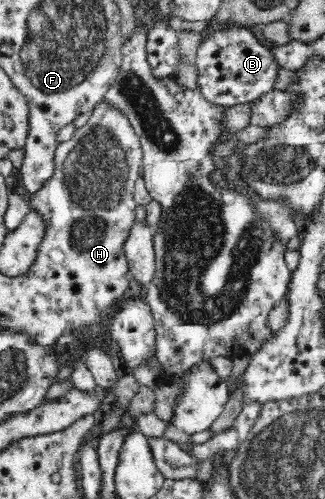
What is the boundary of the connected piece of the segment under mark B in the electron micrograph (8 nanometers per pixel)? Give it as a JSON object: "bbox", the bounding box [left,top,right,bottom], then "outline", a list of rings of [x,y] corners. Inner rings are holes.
{"bbox":[197,24,283,105],"outline":[[[216,24],[204,35],[197,51],[198,89],[218,105],[254,103],[274,90],[278,71],[283,68],[271,48],[253,26]]]}

